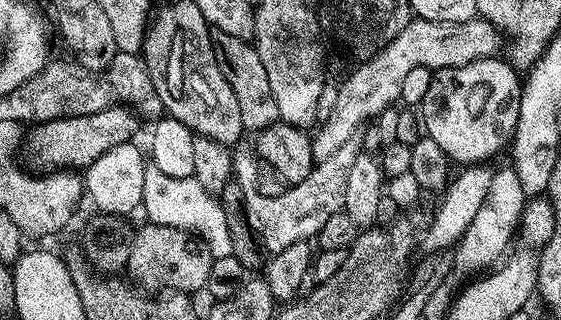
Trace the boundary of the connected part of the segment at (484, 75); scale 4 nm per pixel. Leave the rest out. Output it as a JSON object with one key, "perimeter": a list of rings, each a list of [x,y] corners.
{"perimeter":[[[484,58],[468,65],[441,67],[434,71],[432,83],[424,101],[419,104],[420,123],[427,138],[444,149],[451,162],[461,166],[485,164],[513,140],[516,121],[519,120],[519,102],[522,100],[522,79],[514,65],[501,58]]]}

